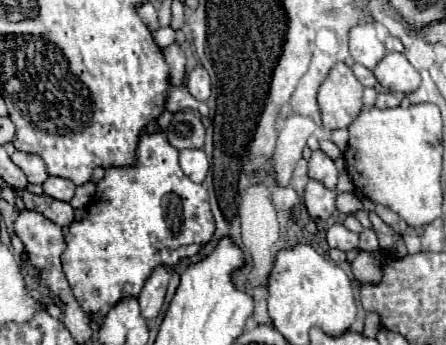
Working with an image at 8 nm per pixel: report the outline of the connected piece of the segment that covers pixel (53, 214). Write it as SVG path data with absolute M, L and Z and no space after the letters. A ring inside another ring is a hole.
M20 189L20 191L16 191L16 195L24 201L26 209L42 213L44 217L48 217L62 229L68 229L74 223L74 209L66 201L58 201L48 195L34 195L28 189Z

